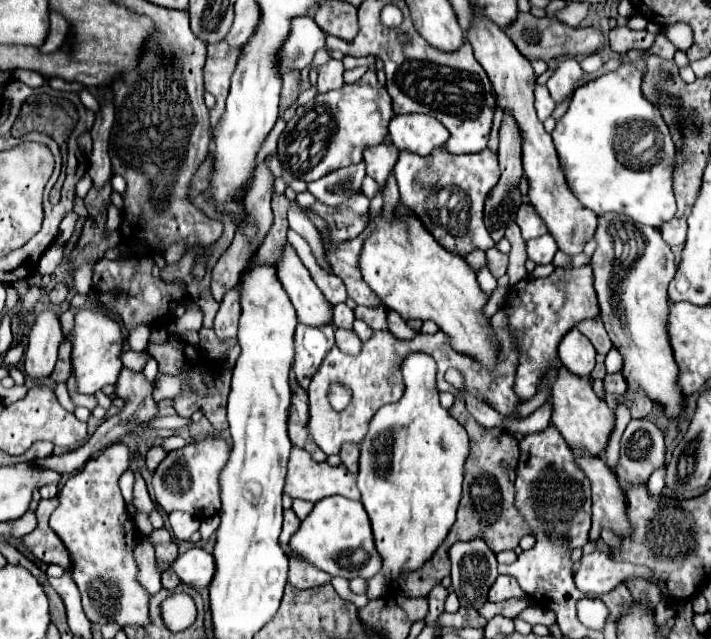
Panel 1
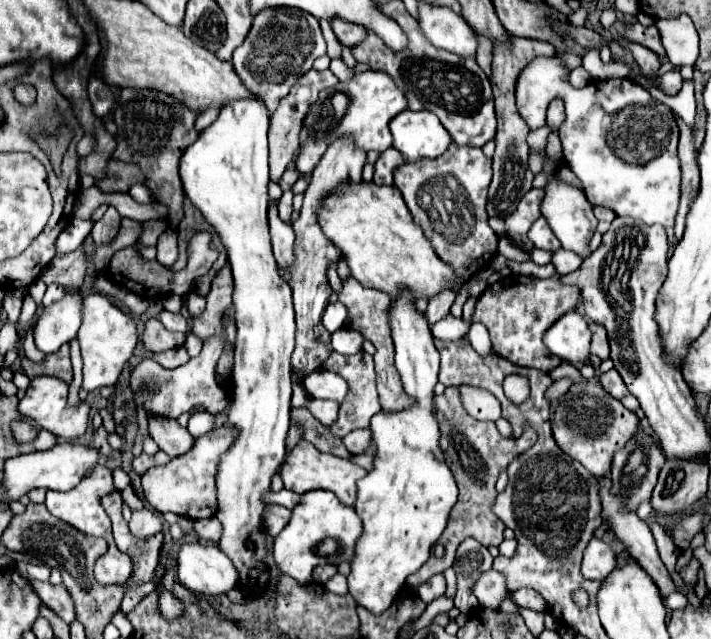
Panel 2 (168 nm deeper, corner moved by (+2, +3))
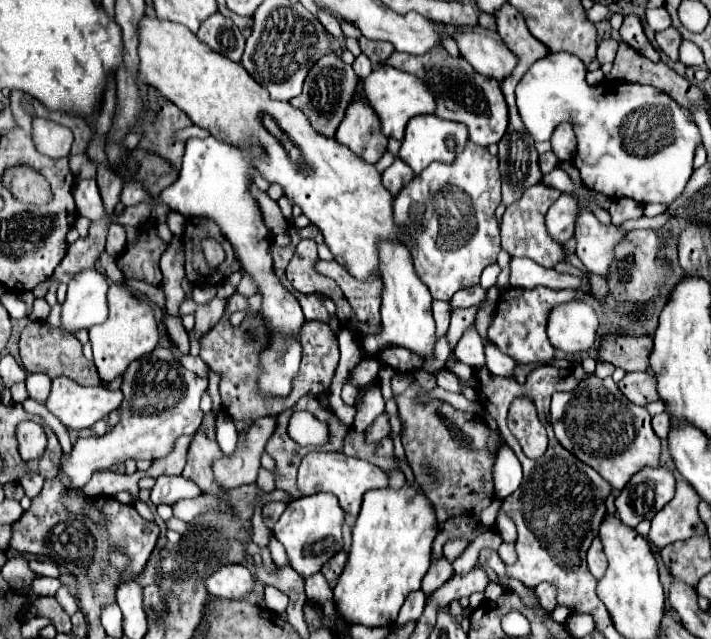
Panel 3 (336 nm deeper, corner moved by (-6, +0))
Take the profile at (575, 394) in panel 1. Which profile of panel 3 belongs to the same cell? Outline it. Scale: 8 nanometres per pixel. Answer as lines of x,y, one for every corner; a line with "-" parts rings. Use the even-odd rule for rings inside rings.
593,375
589,379
583,379
573,391
555,393
553,401
551,401
551,425
553,425
553,431
557,433
561,445
567,451
571,451
583,463
587,463
589,467
599,471
605,481
609,481
615,489
621,491
625,487
625,483
645,465
659,463
661,441
655,435
655,431
651,429
651,415
647,413
647,409
633,405
629,399
625,399
625,395
619,389
605,389
605,381
609,381
609,377
599,379

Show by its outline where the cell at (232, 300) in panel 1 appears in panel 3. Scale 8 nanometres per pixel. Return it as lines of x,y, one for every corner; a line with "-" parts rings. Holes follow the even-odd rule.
155,349
133,361
123,379
121,391
125,399
121,403
119,425
103,437
77,439
69,457
61,457
59,475
65,475
75,489
85,487
95,471
105,471
111,465
125,463
127,459
155,461
169,455
177,437
193,435
201,425
203,411
199,409
199,401
207,391
207,379
181,369
179,363
173,363
173,353
169,349

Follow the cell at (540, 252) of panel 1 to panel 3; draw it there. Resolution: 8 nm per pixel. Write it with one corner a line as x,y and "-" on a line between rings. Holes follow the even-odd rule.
563,193
547,211
545,217
545,225
551,239
555,239
561,245
567,243
573,237
575,219
577,219
577,201
573,199
573,195

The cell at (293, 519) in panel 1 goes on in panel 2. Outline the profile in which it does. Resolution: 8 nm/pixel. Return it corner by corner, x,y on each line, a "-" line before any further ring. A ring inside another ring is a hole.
269,504
265,508
265,516
263,516
263,524
265,524
267,534
269,536
277,536
283,530
283,526
287,526
289,514
291,514
291,510
287,510
283,506
271,506

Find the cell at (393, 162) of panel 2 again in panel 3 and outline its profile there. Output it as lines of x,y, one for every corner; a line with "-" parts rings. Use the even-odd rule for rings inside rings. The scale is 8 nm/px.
395,157
393,165
383,171
383,185
385,185
393,195
397,195
399,189
401,189
407,181
411,181
411,177
413,177
413,169
411,169
405,161
401,161
399,157

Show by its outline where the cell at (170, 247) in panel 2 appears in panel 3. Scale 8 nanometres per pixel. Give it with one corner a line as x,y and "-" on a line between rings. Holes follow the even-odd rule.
173,237
169,243
167,251
161,257
161,273
163,273
163,283
161,289
165,293
165,309
171,315
179,315
179,305
185,299
185,293
181,289
181,281
185,279
183,271
183,245
179,237

